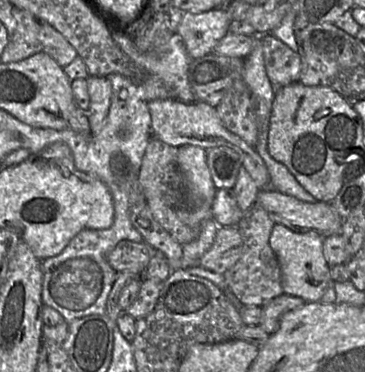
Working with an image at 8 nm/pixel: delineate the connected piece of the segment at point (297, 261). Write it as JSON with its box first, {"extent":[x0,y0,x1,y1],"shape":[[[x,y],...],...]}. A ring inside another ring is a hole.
{"extent":[269,224,333,302],"shape":[[[274,224],[269,241],[280,266],[283,293],[300,297],[306,302],[320,302],[327,287],[333,284],[330,266],[323,255],[323,239],[315,232],[299,233]]]}

